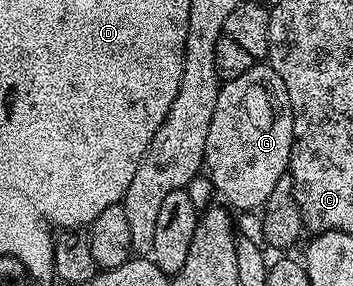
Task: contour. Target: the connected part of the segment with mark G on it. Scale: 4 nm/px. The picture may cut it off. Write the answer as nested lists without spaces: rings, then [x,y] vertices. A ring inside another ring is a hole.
[[[252,64],[249,72],[237,76],[233,80],[223,82],[219,87],[219,95],[217,96],[217,108],[213,108],[213,120],[209,120],[209,136],[205,136],[205,174],[210,178],[211,184],[216,195],[228,207],[239,210],[255,210],[258,211],[264,200],[269,196],[269,192],[273,192],[277,180],[281,180],[288,173],[291,164],[291,149],[293,148],[293,108],[289,104],[289,92],[285,92],[285,84],[281,80],[281,76],[277,76],[277,72],[269,64]]]

